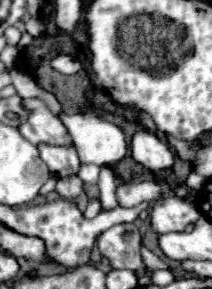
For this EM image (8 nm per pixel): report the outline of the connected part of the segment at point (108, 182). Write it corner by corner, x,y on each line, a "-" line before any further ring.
102,166
98,188
100,188
102,210
116,208
118,206
118,202
116,202
116,182
114,182
114,174
112,174
112,170
108,166

